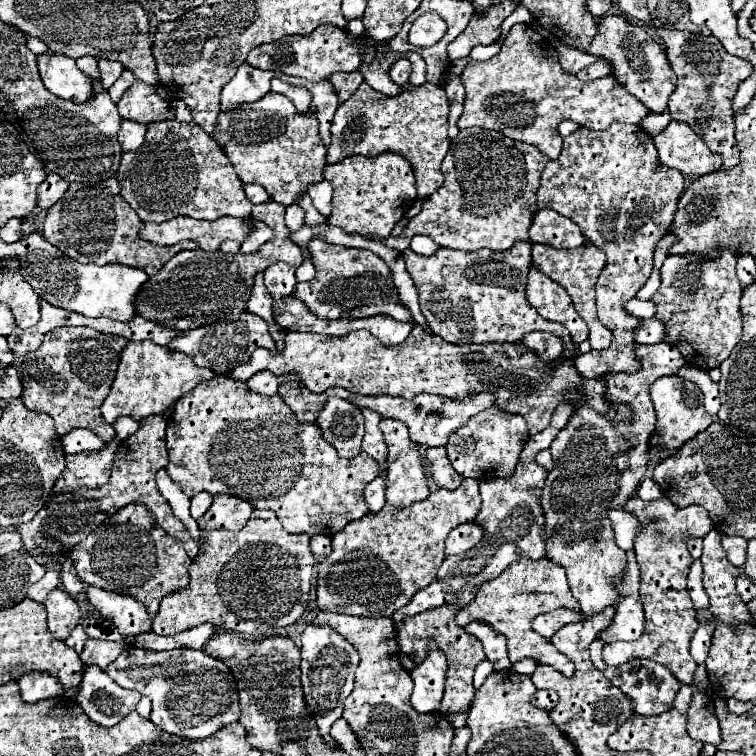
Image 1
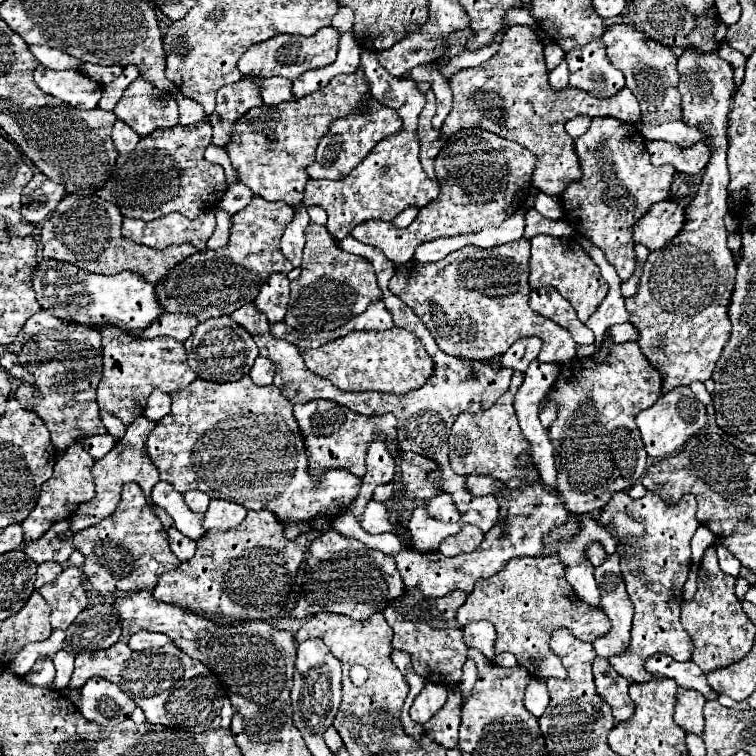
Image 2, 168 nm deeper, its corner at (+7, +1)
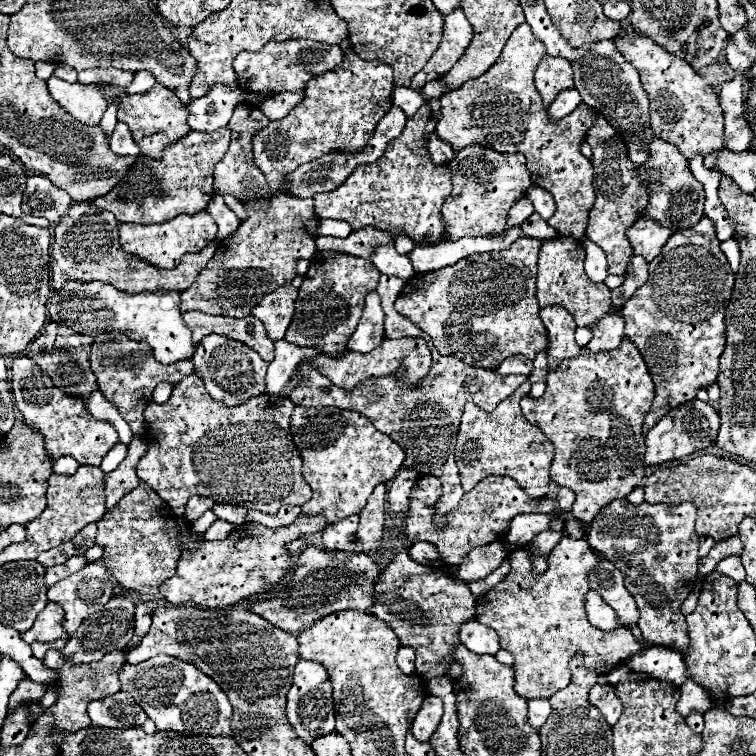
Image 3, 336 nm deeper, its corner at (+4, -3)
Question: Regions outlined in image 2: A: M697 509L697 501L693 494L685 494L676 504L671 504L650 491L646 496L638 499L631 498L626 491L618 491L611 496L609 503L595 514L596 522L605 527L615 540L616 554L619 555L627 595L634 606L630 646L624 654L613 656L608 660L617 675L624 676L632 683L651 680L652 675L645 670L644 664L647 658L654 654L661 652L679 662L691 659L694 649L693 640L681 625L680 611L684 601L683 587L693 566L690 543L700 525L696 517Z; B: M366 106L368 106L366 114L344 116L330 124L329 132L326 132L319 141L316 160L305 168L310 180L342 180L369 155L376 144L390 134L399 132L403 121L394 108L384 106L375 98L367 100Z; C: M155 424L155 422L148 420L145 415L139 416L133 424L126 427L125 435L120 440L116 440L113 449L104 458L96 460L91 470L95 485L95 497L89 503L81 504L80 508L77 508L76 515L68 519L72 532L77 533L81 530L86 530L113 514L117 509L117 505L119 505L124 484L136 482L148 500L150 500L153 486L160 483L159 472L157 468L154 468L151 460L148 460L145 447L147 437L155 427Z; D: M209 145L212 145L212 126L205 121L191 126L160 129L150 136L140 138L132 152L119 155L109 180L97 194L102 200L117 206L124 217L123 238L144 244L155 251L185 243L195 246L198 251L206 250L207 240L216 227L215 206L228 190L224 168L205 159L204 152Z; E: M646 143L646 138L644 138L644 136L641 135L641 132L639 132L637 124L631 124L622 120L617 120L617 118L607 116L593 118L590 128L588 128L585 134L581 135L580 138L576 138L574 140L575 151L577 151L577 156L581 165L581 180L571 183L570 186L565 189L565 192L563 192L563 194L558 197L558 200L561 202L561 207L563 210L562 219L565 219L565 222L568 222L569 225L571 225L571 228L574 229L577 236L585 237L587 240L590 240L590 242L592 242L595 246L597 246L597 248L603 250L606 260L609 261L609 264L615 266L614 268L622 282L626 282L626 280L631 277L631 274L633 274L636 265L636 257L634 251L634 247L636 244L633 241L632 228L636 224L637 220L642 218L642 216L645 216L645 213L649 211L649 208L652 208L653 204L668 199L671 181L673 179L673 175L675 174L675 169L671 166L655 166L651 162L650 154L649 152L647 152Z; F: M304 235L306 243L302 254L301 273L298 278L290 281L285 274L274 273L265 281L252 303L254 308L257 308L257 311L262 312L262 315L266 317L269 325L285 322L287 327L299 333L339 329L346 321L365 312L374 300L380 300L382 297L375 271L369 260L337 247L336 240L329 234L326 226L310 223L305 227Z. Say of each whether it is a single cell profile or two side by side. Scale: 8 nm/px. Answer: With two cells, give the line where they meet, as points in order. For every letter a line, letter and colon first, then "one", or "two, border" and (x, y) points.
A: one
B: one
C: one
D: two, border (213, 211), (206, 209), (192, 218), (177, 212), (149, 220), (124, 218)
E: one
F: two, border (290, 281), (288, 301), (284, 321)

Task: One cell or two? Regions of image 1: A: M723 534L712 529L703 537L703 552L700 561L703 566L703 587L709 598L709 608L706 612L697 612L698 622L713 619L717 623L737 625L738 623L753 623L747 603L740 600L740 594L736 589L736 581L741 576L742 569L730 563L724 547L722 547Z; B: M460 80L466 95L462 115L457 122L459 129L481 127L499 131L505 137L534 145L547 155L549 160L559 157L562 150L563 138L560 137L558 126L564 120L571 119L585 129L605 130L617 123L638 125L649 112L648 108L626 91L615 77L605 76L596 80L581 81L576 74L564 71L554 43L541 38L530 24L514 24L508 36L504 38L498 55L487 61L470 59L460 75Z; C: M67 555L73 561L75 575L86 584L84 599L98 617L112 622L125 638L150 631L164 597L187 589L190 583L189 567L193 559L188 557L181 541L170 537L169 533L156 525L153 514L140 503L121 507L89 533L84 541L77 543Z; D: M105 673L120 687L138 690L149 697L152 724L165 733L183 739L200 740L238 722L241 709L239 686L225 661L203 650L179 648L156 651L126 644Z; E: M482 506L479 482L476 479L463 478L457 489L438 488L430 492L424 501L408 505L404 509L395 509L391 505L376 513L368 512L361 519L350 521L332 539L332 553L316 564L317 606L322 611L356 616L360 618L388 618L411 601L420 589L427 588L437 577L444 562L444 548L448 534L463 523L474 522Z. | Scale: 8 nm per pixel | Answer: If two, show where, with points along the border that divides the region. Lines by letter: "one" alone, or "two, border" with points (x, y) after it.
A: one
B: one
C: two, border (86, 586), (92, 584), (105, 590), (128, 594), (144, 606), (152, 620)
D: one
E: one

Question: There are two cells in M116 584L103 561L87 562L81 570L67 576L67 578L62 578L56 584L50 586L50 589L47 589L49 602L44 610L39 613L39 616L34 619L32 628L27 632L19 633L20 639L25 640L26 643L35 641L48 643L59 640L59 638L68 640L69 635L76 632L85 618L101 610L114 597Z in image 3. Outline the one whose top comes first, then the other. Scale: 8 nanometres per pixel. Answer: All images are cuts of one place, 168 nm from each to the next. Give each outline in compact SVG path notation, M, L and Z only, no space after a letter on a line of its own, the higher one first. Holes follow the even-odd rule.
M103 561L87 562L85 566L78 572L75 572L75 574L71 574L67 576L67 578L62 578L62 580L56 582L56 584L50 586L50 589L47 589L47 597L49 601L56 602L56 604L60 604L63 608L64 618L62 628L71 635L76 632L76 629L78 629L85 618L101 610L104 605L114 597L116 584L110 571L104 566Z
M49 601L39 616L36 616L32 628L19 633L20 639L31 642L48 643L63 638L68 640L69 634L62 628L64 611L60 604Z

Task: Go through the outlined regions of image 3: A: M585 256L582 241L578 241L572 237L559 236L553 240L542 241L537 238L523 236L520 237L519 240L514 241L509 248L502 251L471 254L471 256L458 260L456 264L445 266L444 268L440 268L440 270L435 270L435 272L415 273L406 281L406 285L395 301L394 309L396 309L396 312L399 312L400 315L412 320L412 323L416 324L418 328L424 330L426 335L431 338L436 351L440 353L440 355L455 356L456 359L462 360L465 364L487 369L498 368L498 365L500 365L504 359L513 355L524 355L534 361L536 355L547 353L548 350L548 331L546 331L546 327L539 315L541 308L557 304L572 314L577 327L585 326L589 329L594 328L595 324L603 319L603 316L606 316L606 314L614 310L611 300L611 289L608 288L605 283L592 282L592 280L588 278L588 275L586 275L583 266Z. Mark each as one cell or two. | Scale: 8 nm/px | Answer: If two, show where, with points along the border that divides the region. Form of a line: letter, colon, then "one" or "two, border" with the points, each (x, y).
A: two, border (542, 241), (536, 261), (535, 282), (535, 298), (540, 308)

